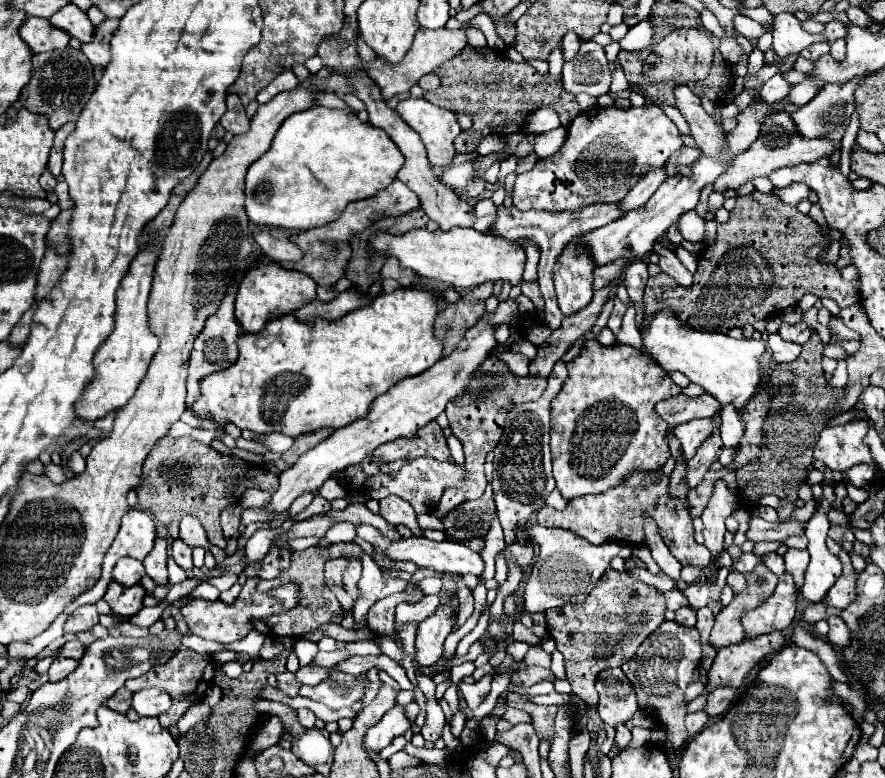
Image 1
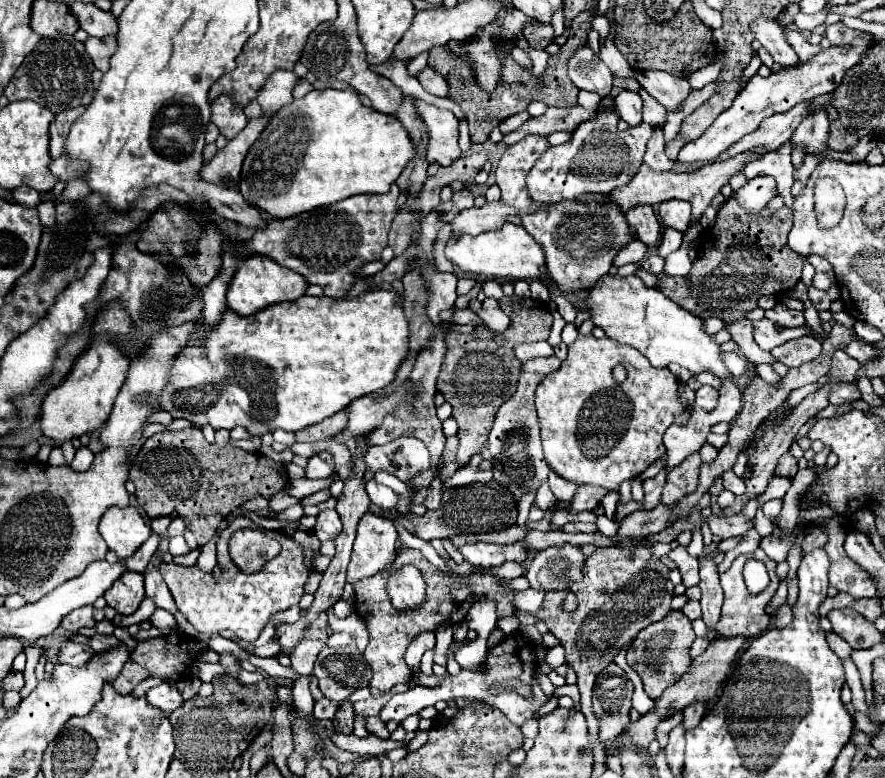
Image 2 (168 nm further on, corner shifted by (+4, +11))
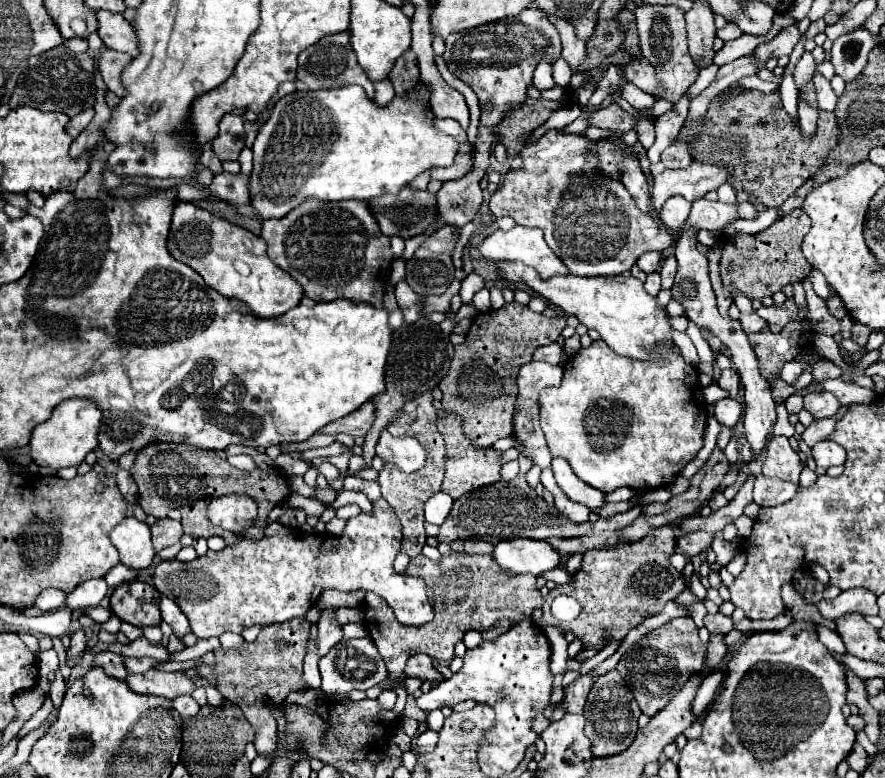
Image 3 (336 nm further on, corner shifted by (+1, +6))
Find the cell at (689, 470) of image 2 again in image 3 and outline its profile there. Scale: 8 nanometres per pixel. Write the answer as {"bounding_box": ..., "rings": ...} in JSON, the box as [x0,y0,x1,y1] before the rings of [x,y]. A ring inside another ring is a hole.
{"bounding_box":[536,524,686,648],"rings":[[[664,524],[654,528],[646,538],[642,538],[642,542],[632,542],[632,544],[624,544],[624,546],[616,546],[612,550],[588,550],[582,558],[582,566],[576,574],[570,576],[568,584],[556,586],[554,590],[550,590],[550,594],[544,598],[544,606],[542,606],[542,618],[536,622],[540,628],[546,628],[548,624],[554,624],[552,620],[552,612],[550,612],[550,604],[556,596],[560,594],[568,594],[574,596],[580,604],[582,604],[582,612],[580,616],[570,622],[570,624],[556,624],[560,626],[566,634],[572,632],[578,640],[582,640],[582,646],[594,648],[598,646],[600,640],[624,640],[626,634],[636,628],[638,624],[642,624],[650,614],[660,614],[666,606],[668,600],[676,600],[678,594],[686,588],[682,574],[668,562],[668,558],[674,554],[676,550],[676,538],[678,538],[678,526],[676,524]]]}

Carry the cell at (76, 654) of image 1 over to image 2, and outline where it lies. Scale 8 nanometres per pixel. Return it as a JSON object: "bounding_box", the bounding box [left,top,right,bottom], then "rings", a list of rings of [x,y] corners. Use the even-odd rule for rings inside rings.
{"bounding_box":[89,633,119,651],"rings":[[[97,633],[97,635],[91,637],[89,645],[91,645],[95,651],[109,651],[109,649],[113,649],[113,647],[119,647],[119,639],[117,639],[115,635],[101,635],[101,633]]]}

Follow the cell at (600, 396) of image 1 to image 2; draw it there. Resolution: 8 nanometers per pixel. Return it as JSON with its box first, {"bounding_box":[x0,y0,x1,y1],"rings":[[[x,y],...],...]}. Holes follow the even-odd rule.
{"bounding_box":[535,335,689,489],"rings":[[[579,335],[575,343],[569,345],[567,359],[561,363],[559,371],[547,375],[537,385],[535,393],[541,441],[549,467],[573,483],[619,489],[623,481],[641,475],[649,465],[665,455],[665,445],[661,439],[669,425],[687,423],[689,407],[679,399],[679,385],[679,379],[667,367],[651,367],[651,363],[643,359],[637,349],[619,345],[607,337],[595,339],[593,335]],[[617,363],[627,369],[627,379],[623,383],[615,383],[611,373]]]}

